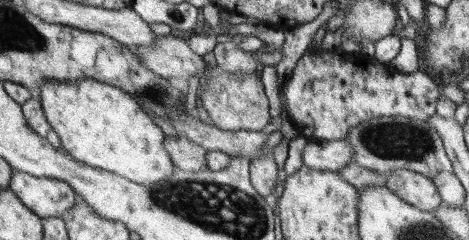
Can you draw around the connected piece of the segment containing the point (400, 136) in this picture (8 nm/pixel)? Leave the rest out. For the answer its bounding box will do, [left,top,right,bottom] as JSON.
[343,118,453,180]

